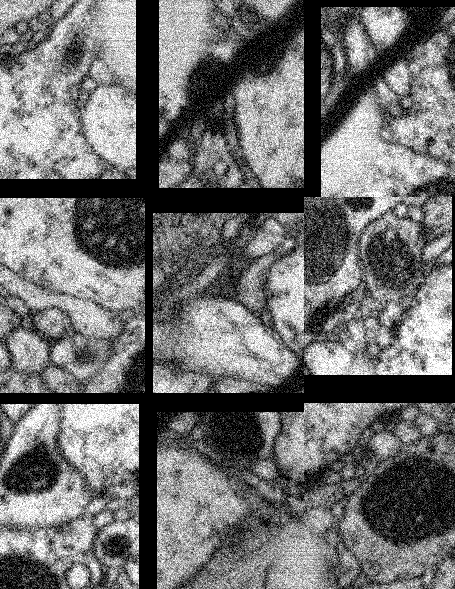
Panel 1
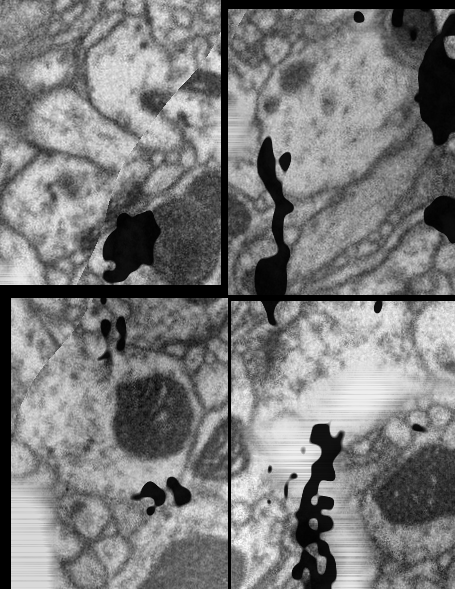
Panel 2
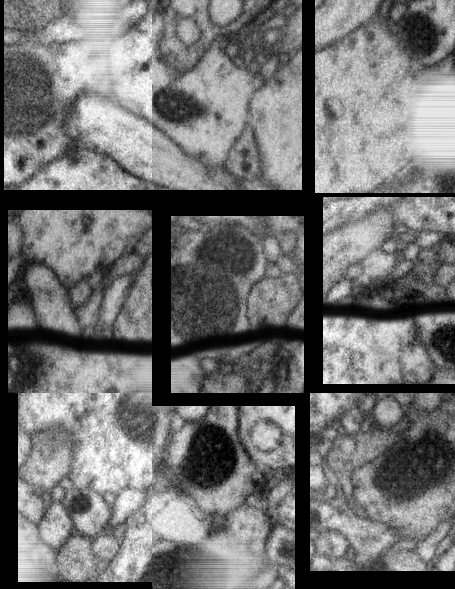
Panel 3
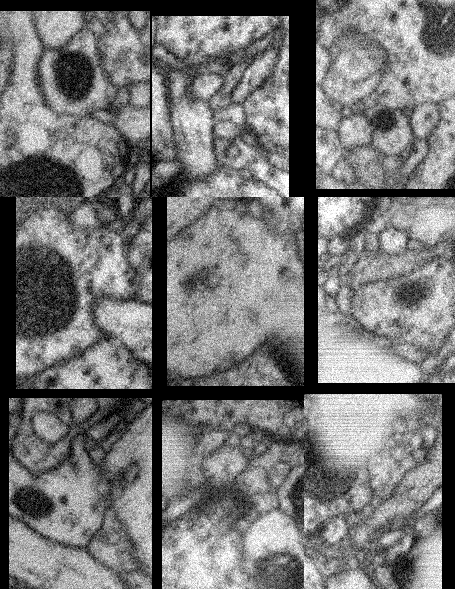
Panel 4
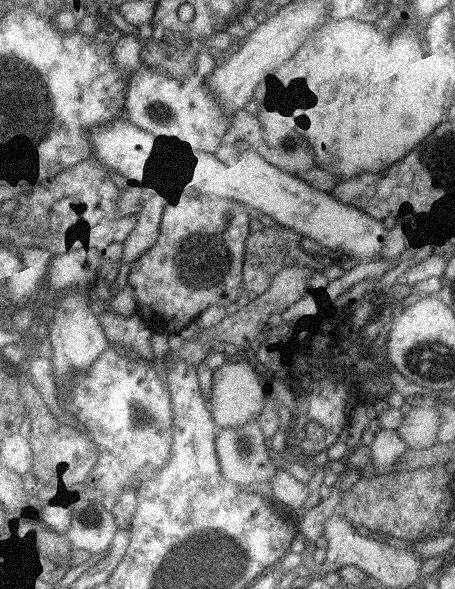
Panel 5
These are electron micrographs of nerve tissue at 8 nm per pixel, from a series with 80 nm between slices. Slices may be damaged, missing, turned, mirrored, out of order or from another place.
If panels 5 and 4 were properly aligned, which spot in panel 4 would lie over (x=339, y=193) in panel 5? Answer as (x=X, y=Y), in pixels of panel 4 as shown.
(x=182, y=404)

